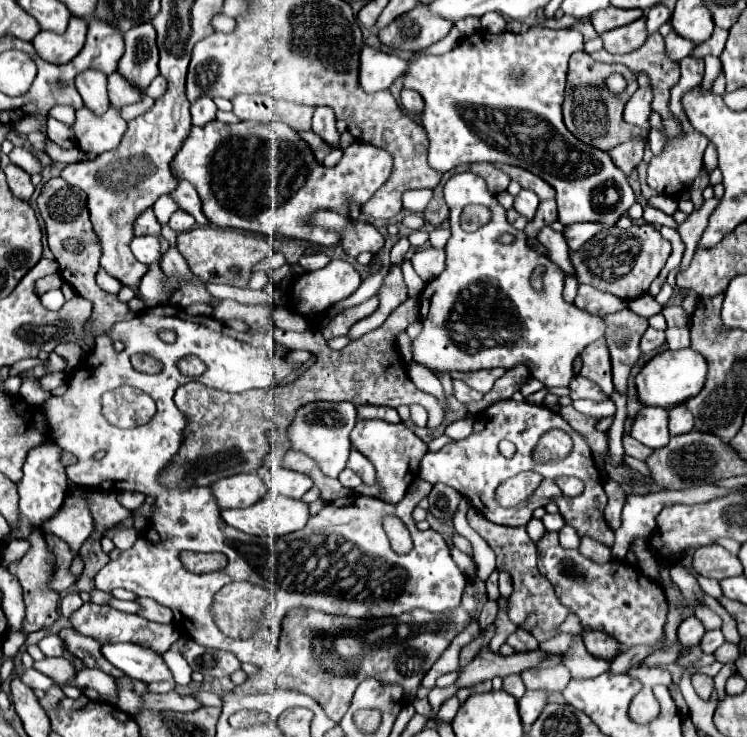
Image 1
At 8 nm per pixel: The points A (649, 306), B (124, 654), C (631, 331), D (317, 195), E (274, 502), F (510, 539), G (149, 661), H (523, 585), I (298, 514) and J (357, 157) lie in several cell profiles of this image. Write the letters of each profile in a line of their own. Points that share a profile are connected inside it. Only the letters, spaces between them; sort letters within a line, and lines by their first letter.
A
B G
C
D J
E I
F H

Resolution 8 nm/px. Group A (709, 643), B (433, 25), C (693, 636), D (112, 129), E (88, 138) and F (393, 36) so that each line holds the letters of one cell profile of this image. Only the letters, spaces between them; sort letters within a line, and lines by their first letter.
A
B F
C
D E

